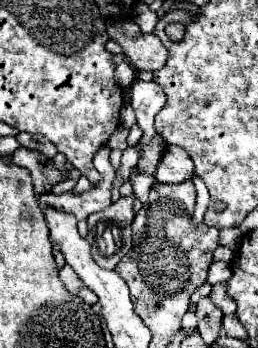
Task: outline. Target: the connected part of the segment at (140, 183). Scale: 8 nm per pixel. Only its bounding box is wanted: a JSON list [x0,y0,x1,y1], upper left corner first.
[130,169,156,205]

